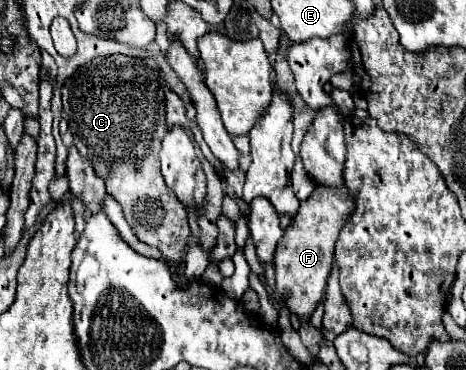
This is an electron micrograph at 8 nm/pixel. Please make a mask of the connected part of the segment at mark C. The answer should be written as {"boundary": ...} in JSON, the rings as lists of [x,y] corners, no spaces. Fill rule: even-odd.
{"boundary":[[[97,57],[95,61],[83,65],[75,77],[69,77],[63,85],[63,115],[69,121],[69,131],[75,137],[75,147],[81,157],[85,157],[95,173],[105,181],[107,193],[123,207],[125,219],[135,231],[137,239],[159,249],[163,261],[179,265],[183,261],[183,251],[187,249],[191,227],[187,211],[179,209],[179,201],[167,193],[163,185],[163,175],[159,169],[159,151],[165,137],[165,75],[155,63],[155,59],[137,59],[137,57]]]}

